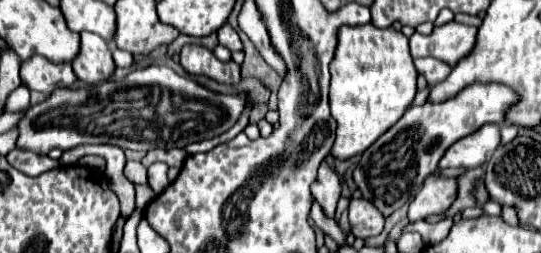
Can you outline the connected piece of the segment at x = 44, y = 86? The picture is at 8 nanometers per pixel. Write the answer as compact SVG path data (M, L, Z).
M31 56L21 62L21 84L29 90L51 94L55 88L65 88L75 82L75 72L69 62L49 62L45 56Z

